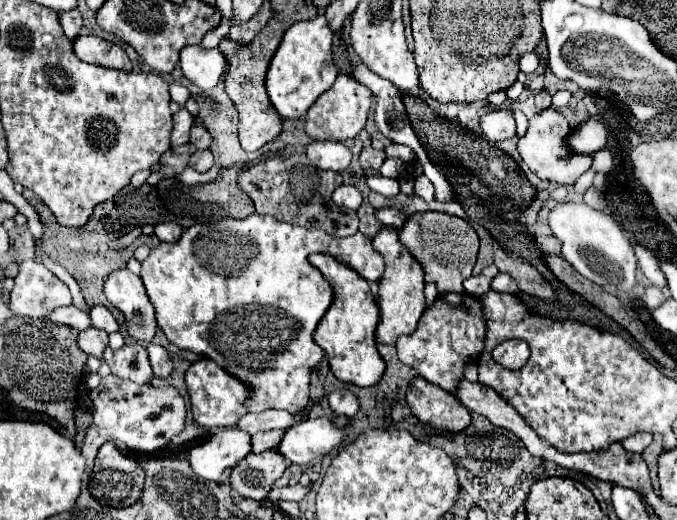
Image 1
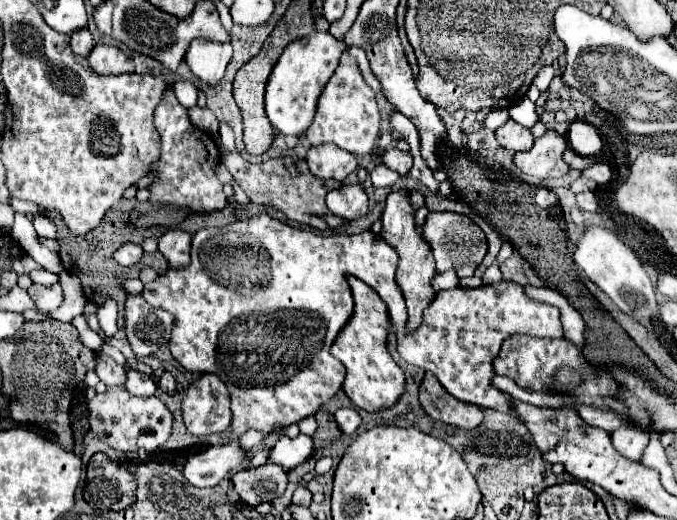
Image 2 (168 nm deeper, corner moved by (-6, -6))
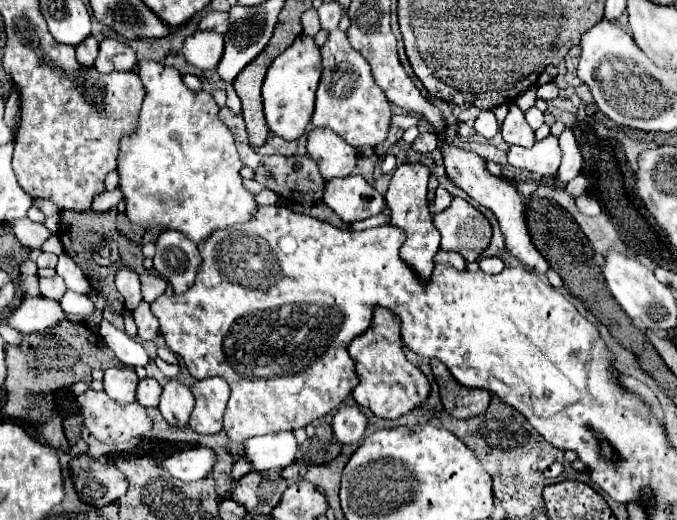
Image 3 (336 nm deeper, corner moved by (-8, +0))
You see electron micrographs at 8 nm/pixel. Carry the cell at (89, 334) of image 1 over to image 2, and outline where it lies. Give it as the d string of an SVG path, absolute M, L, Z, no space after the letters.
M96 352L96 374L100 378L100 382L106 384L106 388L114 388L114 386L124 386L126 382L126 368L118 366L112 358L108 358L102 352Z

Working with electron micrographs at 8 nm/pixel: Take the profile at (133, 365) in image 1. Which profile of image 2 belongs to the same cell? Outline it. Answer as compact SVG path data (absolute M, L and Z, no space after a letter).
M128 368L126 372L128 372L126 390L128 390L130 394L134 394L134 396L144 396L144 398L156 394L156 384L154 384L154 380L152 380L148 374L142 374L142 372L132 370L132 368Z

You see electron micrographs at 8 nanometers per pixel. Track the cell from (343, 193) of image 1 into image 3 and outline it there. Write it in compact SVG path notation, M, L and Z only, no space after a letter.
M362 176L328 180L322 202L348 224L380 214L386 208L384 196L378 194Z

